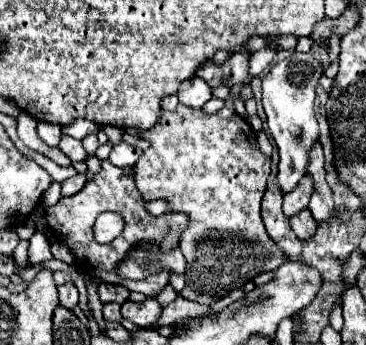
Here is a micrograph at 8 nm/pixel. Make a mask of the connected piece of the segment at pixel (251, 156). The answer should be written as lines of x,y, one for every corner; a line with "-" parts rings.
180,104
176,112
162,112
154,128
130,128
126,132
150,142
150,148
144,150
140,160
134,164
134,182
142,192
142,198
164,198
170,202
170,210
186,212
192,220
188,232
184,232
184,240
180,240
180,250
188,260
186,286
180,292
182,298
212,304
228,292
242,288
258,274
276,270
282,262
286,262
286,256
268,238
260,218
260,200
264,196
266,180
270,174
270,158
260,152
256,132
242,116
238,116
232,108
222,108
216,114
206,114
202,110
184,108

